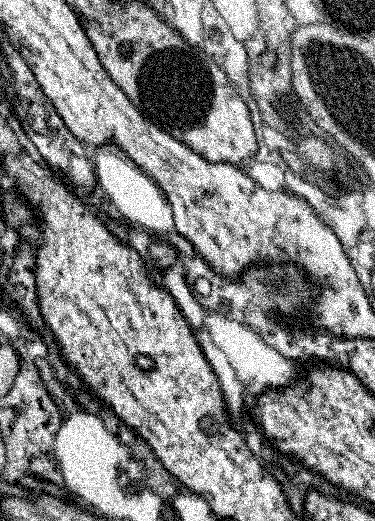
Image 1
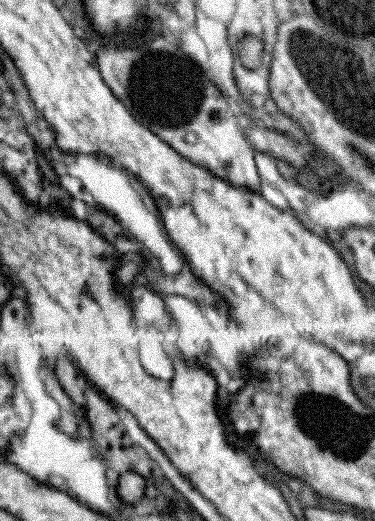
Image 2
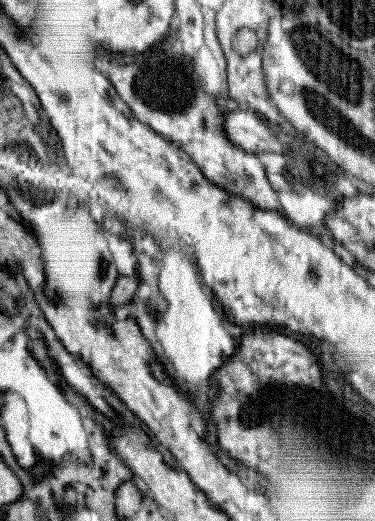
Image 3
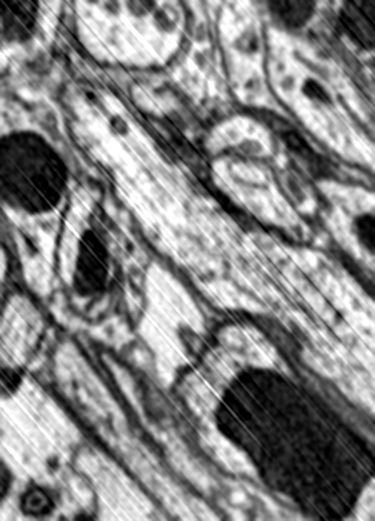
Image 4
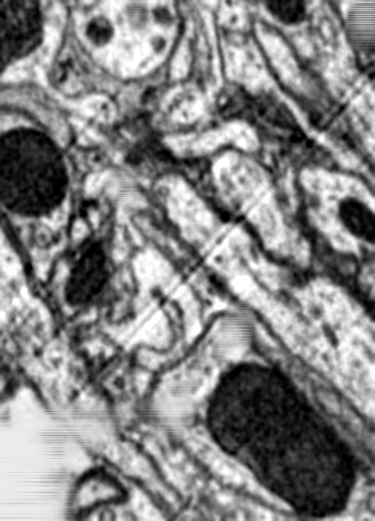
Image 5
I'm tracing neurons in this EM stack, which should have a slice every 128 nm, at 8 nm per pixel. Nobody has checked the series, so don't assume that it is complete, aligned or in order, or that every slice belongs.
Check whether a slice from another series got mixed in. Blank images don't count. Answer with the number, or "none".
none

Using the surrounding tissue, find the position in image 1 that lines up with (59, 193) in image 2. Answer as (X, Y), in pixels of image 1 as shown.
(67, 193)

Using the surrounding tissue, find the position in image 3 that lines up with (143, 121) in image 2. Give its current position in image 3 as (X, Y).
(143, 118)

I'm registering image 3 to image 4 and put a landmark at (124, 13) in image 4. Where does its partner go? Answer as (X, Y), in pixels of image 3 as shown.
(116, 10)

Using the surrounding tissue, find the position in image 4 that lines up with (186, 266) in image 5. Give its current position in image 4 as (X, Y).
(186, 266)

